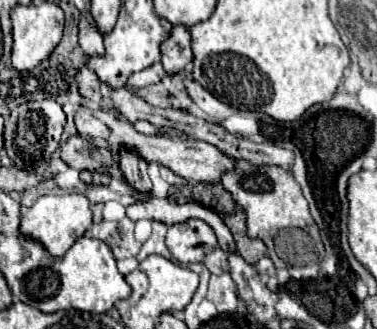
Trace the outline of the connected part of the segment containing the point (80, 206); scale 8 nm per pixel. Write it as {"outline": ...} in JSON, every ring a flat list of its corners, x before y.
{"outline":[[67,194,67,196,41,196,29,210,23,212,19,232,25,238,37,240,47,248,53,258,61,258,77,238,85,234,91,226,91,208,89,200,83,194]]}

